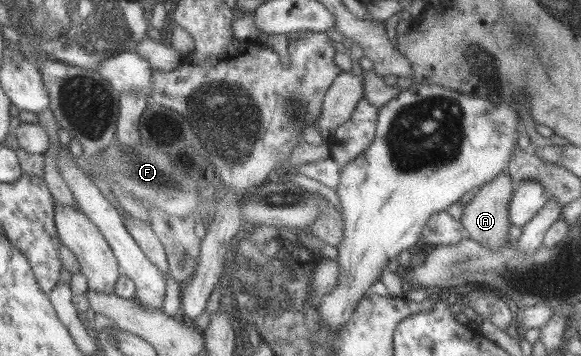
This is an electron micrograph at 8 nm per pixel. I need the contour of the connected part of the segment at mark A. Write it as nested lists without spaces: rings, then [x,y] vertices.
[[[504,170],[488,183],[481,185],[473,198],[464,204],[459,222],[463,225],[465,236],[486,249],[501,249],[503,245],[507,245],[506,235],[511,225],[507,211],[515,188],[514,181]]]

